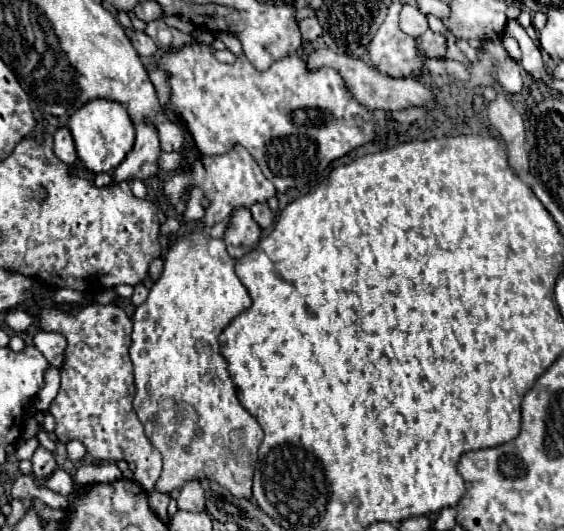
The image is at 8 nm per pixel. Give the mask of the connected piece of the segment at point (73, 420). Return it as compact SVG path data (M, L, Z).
M32 304L26 306L26 312L34 316L40 332L58 332L68 342L60 366L60 392L48 408L56 418L54 432L58 440L62 444L80 440L88 454L102 462L134 462L136 482L146 492L152 492L162 474L162 456L146 438L144 426L132 406L136 392L128 356L132 320L116 304L88 304L78 314L66 314L62 304L50 308Z

